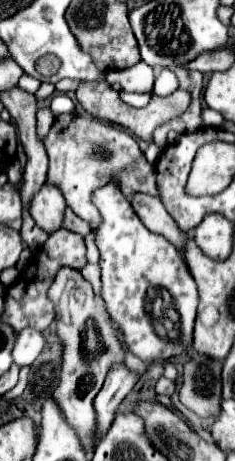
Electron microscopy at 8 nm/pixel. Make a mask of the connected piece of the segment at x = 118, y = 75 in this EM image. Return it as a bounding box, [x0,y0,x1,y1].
[106,61,154,91]

